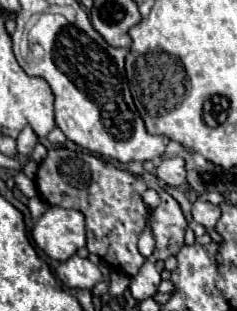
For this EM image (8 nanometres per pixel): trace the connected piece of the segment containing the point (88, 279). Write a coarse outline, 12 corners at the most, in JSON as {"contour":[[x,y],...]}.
{"contour":[[89,258],[59,262],[55,274],[67,288],[93,290],[103,280]]}

